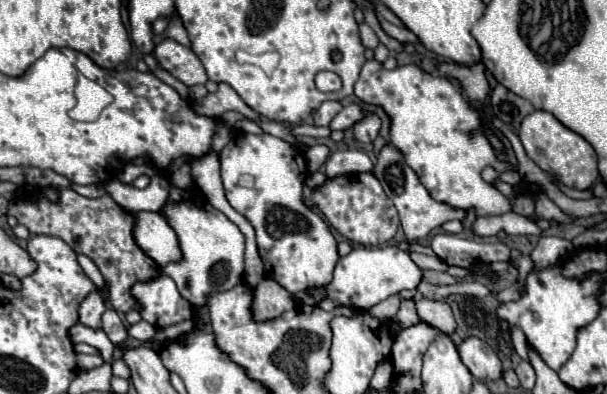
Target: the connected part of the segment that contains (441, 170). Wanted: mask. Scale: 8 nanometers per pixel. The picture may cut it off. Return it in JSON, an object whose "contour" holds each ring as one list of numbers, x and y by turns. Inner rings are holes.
{"contour":[[367,60,363,64,359,80,355,82,355,96,365,104,381,106,385,110,385,114,391,120,391,130,389,130,391,144,403,152,407,164,417,172,423,186,429,190,429,194,435,200,447,202,461,210,475,206,477,216,495,216,511,210,509,200,499,190,495,190,493,184,481,178,481,170,485,166,493,166,497,172,509,172,513,170,513,164,499,160,495,156,489,140,485,138,485,132,481,130,479,114,469,106,461,90,451,80,447,80,445,76,431,76,429,72,421,70,417,64,407,64,407,66,397,66,393,70,387,70,383,68,381,62]]}

